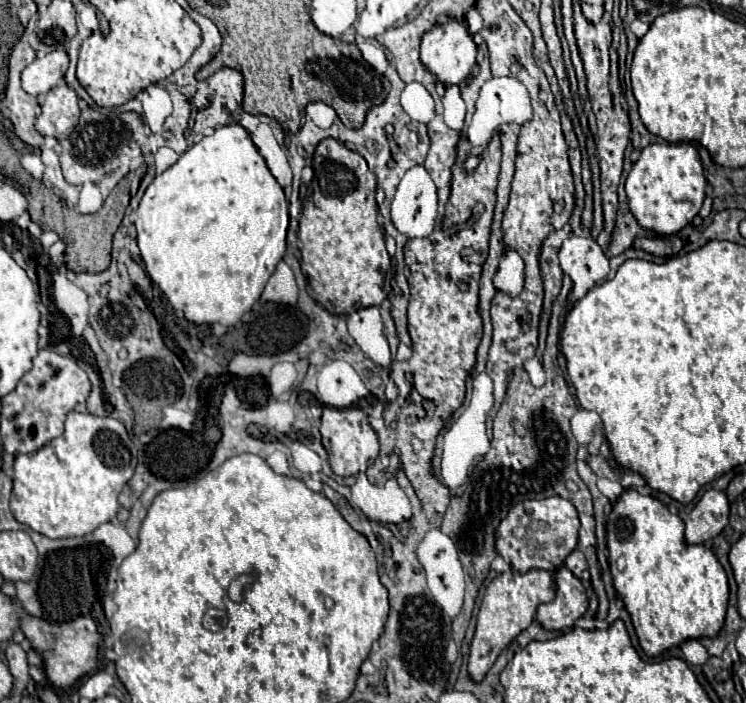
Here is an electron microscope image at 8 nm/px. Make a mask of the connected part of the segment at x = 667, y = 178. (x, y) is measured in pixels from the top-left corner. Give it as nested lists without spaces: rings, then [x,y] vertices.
[[[651,143],[641,149],[641,157],[633,163],[633,169],[625,181],[625,191],[629,209],[643,229],[649,229],[657,235],[673,235],[691,223],[691,219],[699,213],[705,199],[705,185],[707,181],[703,175],[701,157],[691,143]]]

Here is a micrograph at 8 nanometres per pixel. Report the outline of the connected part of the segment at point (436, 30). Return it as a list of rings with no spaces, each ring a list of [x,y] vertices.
[[[447,19],[445,25],[437,25],[423,35],[421,63],[441,85],[461,85],[465,79],[469,79],[475,67],[475,57],[477,57],[477,45],[473,43],[473,37],[469,35],[463,21]]]

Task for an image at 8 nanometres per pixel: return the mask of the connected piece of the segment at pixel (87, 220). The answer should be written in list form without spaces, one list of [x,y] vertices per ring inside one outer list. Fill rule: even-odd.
[[[119,183],[115,187],[115,191],[105,199],[103,207],[93,213],[93,215],[81,215],[81,213],[69,213],[67,217],[67,223],[63,221],[63,233],[61,233],[61,239],[65,239],[65,263],[67,263],[67,269],[75,271],[75,273],[101,273],[109,267],[111,263],[111,239],[113,239],[113,233],[117,231],[121,219],[123,219],[123,213],[129,205],[129,185],[127,183]],[[95,235],[99,237],[101,235],[101,243],[103,245],[95,245],[99,243],[95,239]]]

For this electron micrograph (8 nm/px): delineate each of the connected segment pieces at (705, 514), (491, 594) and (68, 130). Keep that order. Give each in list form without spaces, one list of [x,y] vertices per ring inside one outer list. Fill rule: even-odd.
[[[707,489],[683,521],[687,543],[705,543],[717,537],[729,521],[729,501],[725,491]]]
[[[529,569],[525,573],[507,571],[497,575],[485,591],[479,615],[477,615],[477,631],[471,643],[469,653],[469,675],[475,681],[481,681],[489,667],[495,663],[497,655],[523,631],[527,629],[537,613],[541,603],[549,603],[555,597],[555,571],[547,569]]]
[[[57,85],[49,91],[43,107],[43,113],[39,115],[35,129],[41,135],[51,135],[57,139],[65,139],[73,133],[77,127],[81,109],[77,105],[79,97],[77,93],[67,85]]]

